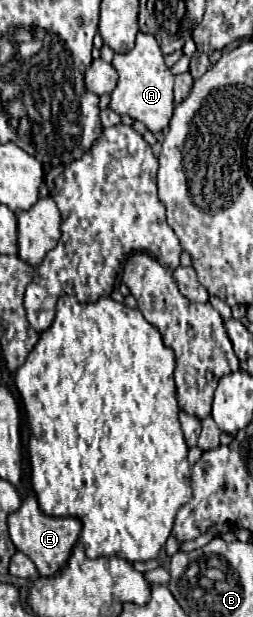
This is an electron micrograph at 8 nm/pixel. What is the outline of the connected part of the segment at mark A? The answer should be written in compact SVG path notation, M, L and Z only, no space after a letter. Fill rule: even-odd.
M138 33L134 49L128 53L116 53L112 65L118 71L118 85L110 95L110 109L118 115L130 115L136 121L142 121L152 133L162 133L168 127L174 111L174 75L164 63L164 55L160 51L158 41L150 33Z

